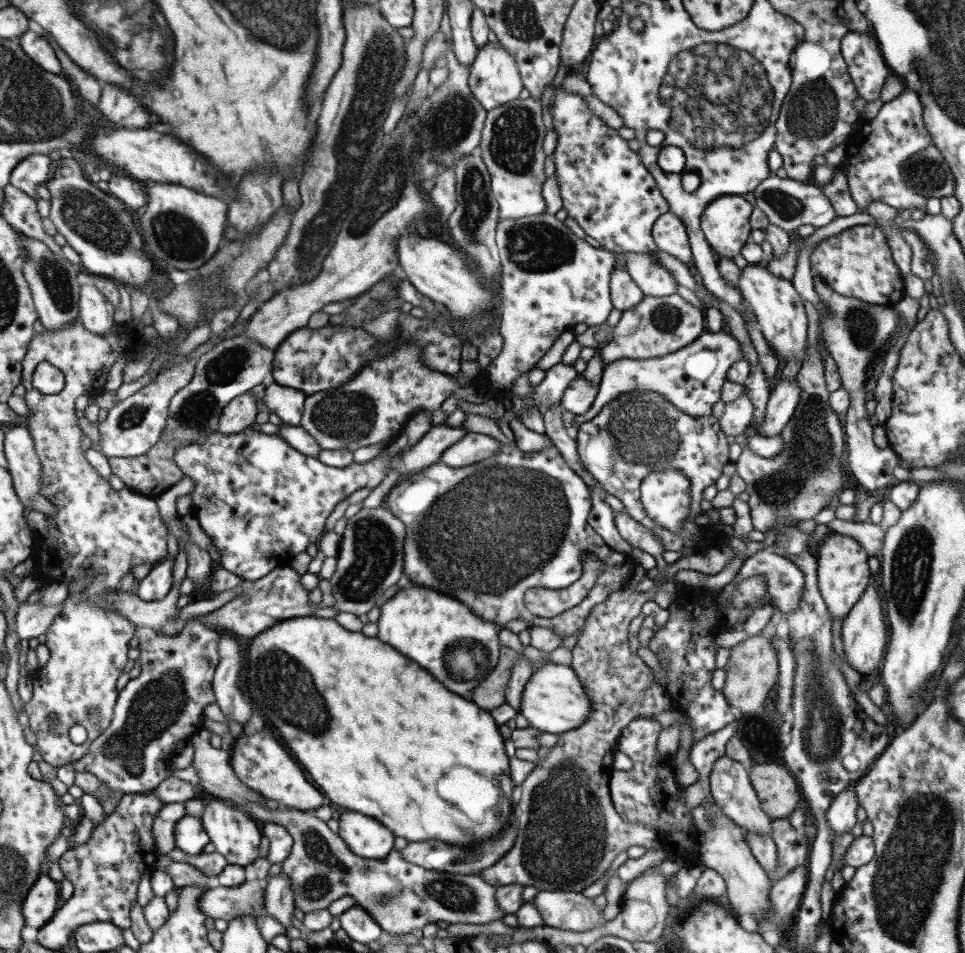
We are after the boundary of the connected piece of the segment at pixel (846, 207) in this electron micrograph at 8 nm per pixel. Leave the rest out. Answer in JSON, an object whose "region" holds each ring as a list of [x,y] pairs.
{"region":[[[837,168],[829,182],[819,185],[819,190],[828,198],[836,216],[849,217],[860,212],[849,194],[844,174]]]}

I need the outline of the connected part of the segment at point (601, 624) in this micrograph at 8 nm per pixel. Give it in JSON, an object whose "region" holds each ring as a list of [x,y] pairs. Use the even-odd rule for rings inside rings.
{"region":[[[725,544],[712,549],[708,554],[691,554],[679,558],[667,566],[663,574],[657,574],[653,579],[653,587],[648,592],[635,592],[624,587],[613,592],[604,602],[594,606],[586,617],[581,636],[575,642],[571,651],[570,667],[579,677],[590,699],[591,712],[587,720],[575,730],[567,730],[557,735],[557,742],[547,750],[545,758],[537,760],[533,770],[527,774],[517,789],[515,799],[515,842],[507,853],[493,865],[481,869],[480,876],[491,886],[500,887],[507,884],[521,884],[533,886],[539,891],[563,890],[581,893],[584,887],[593,884],[602,877],[616,854],[625,851],[629,846],[643,846],[645,849],[654,849],[661,846],[659,836],[654,829],[643,827],[635,822],[625,822],[613,808],[608,790],[608,782],[613,769],[611,763],[616,752],[617,739],[628,722],[643,714],[659,714],[670,710],[673,705],[667,698],[664,688],[653,682],[652,672],[638,655],[631,653],[627,645],[627,632],[630,621],[637,617],[641,605],[653,601],[656,588],[664,581],[673,583],[673,575],[678,570],[695,570],[703,575],[712,575],[715,570],[722,569],[724,564],[734,556],[733,551]]]}

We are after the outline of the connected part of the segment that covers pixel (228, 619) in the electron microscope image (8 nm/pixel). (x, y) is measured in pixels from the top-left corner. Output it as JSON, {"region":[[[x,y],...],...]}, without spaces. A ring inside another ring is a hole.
{"region":[[[289,566],[272,569],[266,576],[253,581],[229,603],[223,604],[222,608],[188,620],[196,620],[218,633],[227,632],[235,637],[255,637],[276,623],[289,618],[305,617],[317,610],[317,604],[308,601],[309,592],[302,590],[298,584],[299,579],[300,576]]]}

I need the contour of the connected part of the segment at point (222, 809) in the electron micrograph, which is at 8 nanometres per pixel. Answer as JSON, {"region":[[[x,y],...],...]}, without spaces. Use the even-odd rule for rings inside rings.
{"region":[[[215,800],[205,805],[200,819],[208,842],[213,844],[215,851],[223,855],[227,864],[244,867],[257,858],[260,830],[256,821],[252,820],[247,813],[235,808],[227,801]]]}

